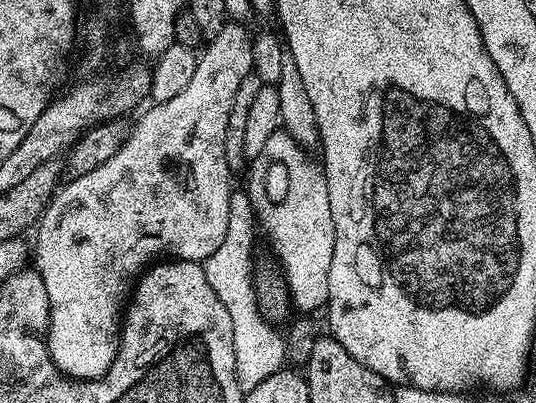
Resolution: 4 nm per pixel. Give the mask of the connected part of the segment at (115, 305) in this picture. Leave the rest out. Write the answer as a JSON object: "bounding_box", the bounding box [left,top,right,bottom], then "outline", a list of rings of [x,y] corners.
{"bounding_box":[33,20,253,380],"outline":[[[228,20],[225,28],[206,43],[207,47],[202,47],[189,85],[173,96],[173,100],[148,105],[130,127],[125,144],[121,144],[101,168],[70,179],[39,219],[34,231],[33,266],[41,280],[45,280],[45,292],[49,292],[49,356],[63,374],[80,380],[97,380],[109,372],[115,353],[119,351],[117,335],[121,330],[125,300],[132,297],[137,279],[152,263],[156,260],[202,260],[213,256],[221,240],[225,240],[229,228],[229,196],[233,189],[233,170],[225,156],[225,136],[233,96],[237,96],[241,80],[253,70],[253,38],[250,33],[247,35],[247,28]]]}

